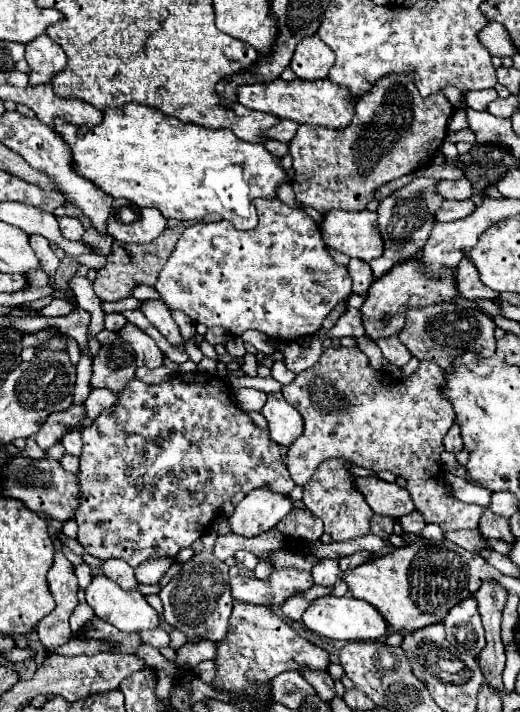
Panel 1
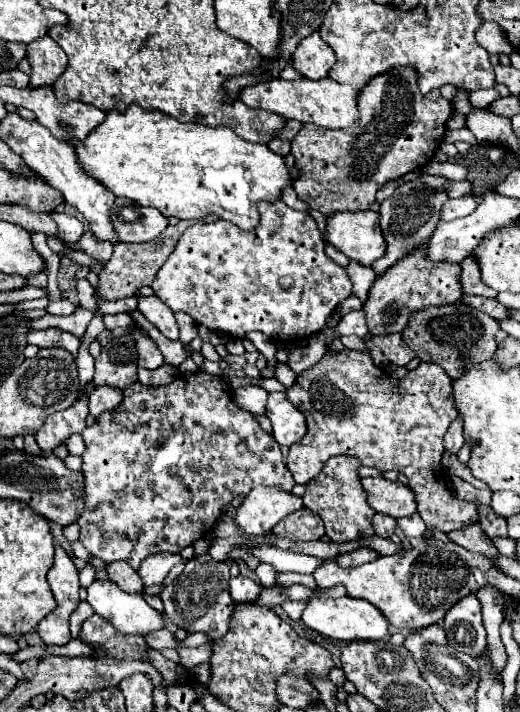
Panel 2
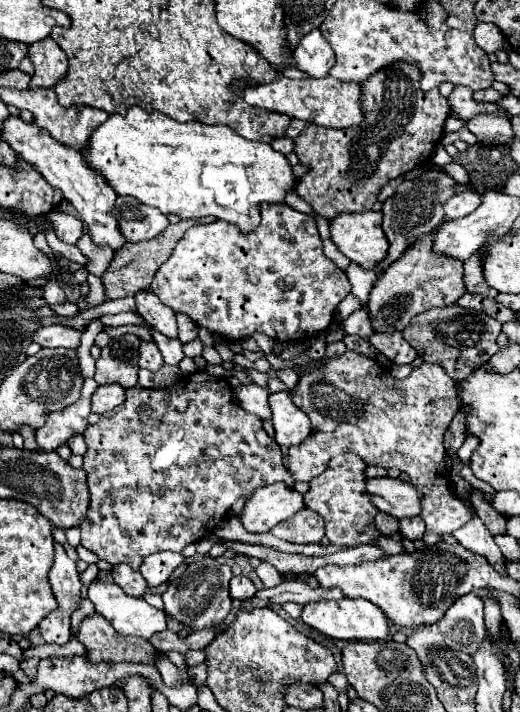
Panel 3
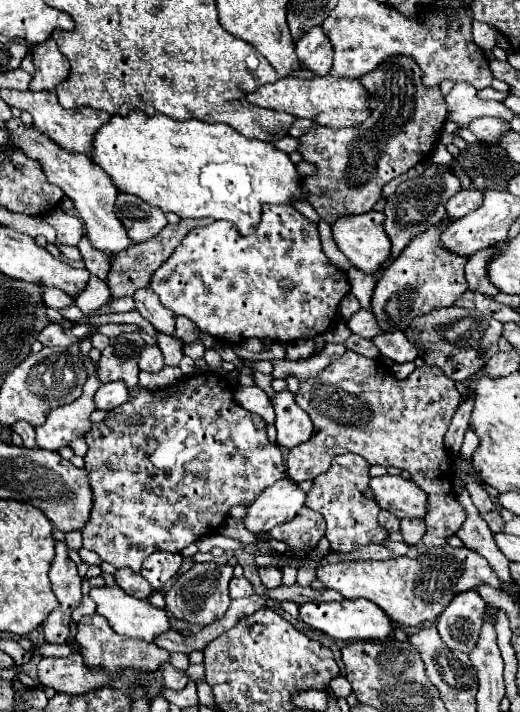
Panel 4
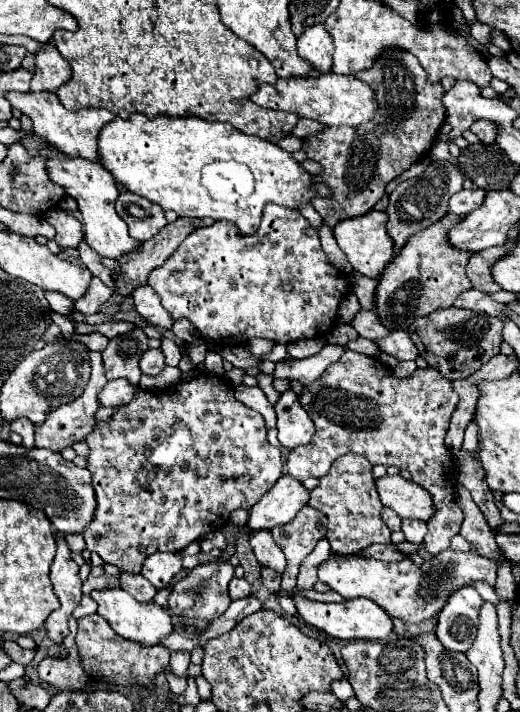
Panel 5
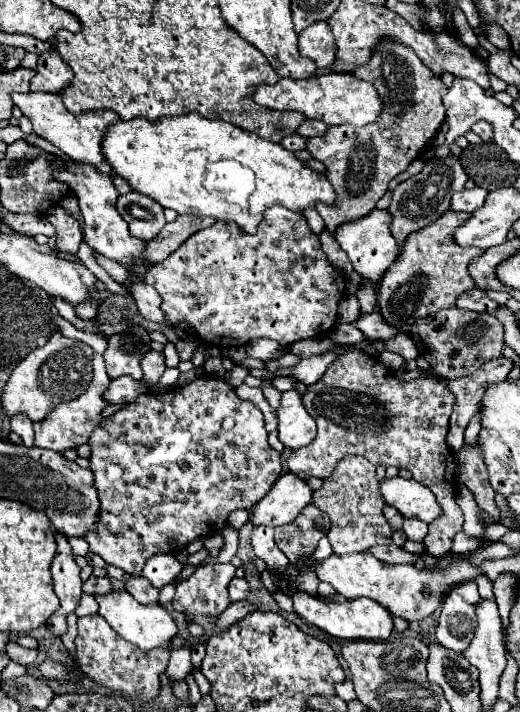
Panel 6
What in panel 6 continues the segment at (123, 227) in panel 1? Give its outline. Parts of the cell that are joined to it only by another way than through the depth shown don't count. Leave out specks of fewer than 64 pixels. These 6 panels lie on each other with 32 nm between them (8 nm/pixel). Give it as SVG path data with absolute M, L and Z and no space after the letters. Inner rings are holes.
M128 192L118 198L116 204L120 216L128 222L132 236L152 240L164 228L164 208L140 192Z

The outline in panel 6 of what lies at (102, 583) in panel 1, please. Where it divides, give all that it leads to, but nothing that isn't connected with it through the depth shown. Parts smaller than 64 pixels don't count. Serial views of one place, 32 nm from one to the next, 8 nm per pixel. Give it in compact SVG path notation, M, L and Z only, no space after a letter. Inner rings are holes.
M110 592L106 596L96 596L100 610L98 614L102 618L106 618L106 622L118 632L118 636L122 636L124 640L132 642L134 646L138 646L144 652L150 652L154 648L168 648L172 650L172 640L178 636L178 626L174 622L174 618L160 606L142 606L140 602L134 600L134 596L130 596L128 592Z

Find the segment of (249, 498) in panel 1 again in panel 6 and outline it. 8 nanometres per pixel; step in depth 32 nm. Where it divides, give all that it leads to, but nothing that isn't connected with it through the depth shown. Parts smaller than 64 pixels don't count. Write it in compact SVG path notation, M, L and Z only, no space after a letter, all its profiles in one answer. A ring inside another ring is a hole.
M292 472L282 474L272 490L256 504L254 526L282 526L292 522L312 502L312 492L304 478Z

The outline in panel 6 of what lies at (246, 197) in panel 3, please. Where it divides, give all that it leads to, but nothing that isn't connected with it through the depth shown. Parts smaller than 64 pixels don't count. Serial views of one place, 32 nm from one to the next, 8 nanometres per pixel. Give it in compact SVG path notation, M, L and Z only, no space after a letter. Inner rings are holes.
M190 112L174 118L166 116L154 124L144 118L134 118L128 122L120 120L118 124L108 128L102 140L102 152L106 160L110 160L116 176L126 178L132 190L150 196L164 208L172 208L178 214L232 220L248 234L254 234L258 230L258 224L262 222L264 212L270 206L284 206L292 212L302 214L306 208L316 208L316 202L324 202L330 206L336 204L336 192L328 178L322 172L308 168L306 162L298 160L290 150L282 148L282 144L268 142L254 132L236 128L230 122L208 120L200 112Z

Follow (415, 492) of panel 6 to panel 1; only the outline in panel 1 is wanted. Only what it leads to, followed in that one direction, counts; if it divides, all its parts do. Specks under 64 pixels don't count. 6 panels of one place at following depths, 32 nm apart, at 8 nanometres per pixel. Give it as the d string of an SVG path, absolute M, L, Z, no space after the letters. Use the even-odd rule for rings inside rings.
M376 476L356 478L356 480L358 480L356 486L360 488L360 492L364 492L368 506L376 514L402 518L416 510L410 492L406 488L400 488L396 482L386 482Z

